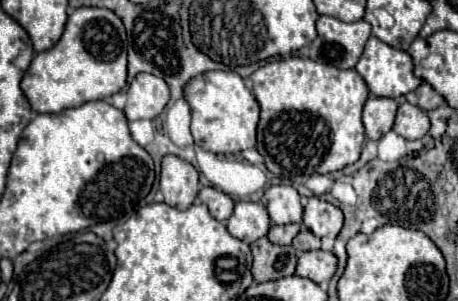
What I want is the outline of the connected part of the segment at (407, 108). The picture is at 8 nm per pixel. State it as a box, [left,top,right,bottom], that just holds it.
[392,102,430,140]

